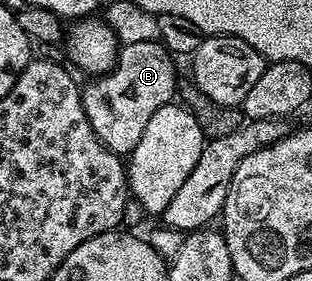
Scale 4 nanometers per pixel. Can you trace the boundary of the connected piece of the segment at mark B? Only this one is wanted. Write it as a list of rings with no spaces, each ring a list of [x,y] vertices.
[[[159,40],[144,43],[126,43],[119,47],[116,64],[108,71],[91,79],[92,82],[82,90],[86,120],[90,120],[90,128],[94,128],[94,136],[104,147],[114,154],[131,155],[132,149],[142,140],[142,132],[146,132],[146,124],[150,124],[150,116],[158,112],[158,108],[169,105],[178,94],[178,77],[173,55],[169,54],[163,42]]]

